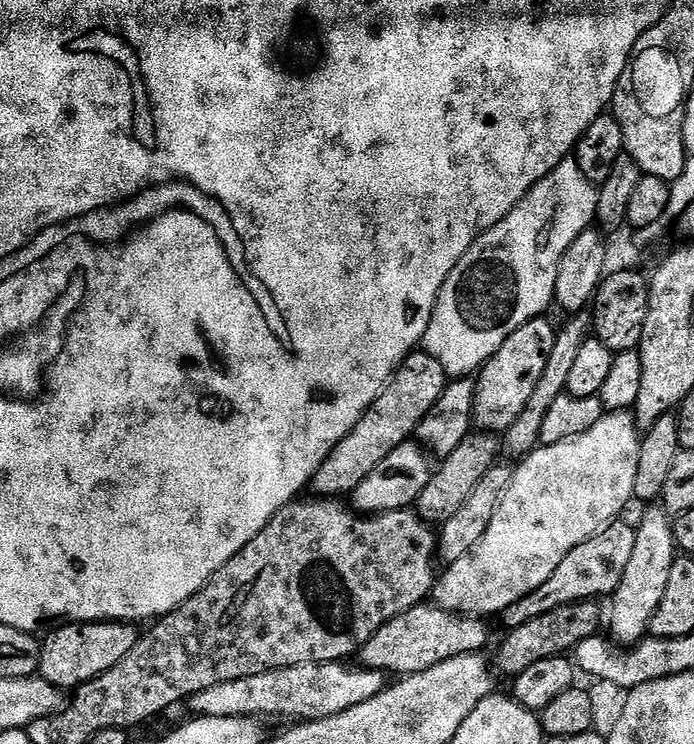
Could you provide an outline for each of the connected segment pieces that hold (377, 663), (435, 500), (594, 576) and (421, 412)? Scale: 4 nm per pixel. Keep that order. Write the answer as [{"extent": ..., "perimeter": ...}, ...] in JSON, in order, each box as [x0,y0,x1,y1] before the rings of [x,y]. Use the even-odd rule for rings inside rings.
[{"extent":[358,602,488,678],"perimeter":[[[425,602],[386,622],[386,626],[360,648],[358,660],[365,668],[385,674],[393,672],[396,678],[413,676],[430,670],[430,666],[438,666],[438,662],[446,662],[446,658],[458,658],[471,652],[483,653],[488,644],[488,628],[484,624],[487,623],[483,619],[453,614]]]},{"extent":[414,430,501,526],"perimeter":[[[483,430],[473,431],[455,448],[454,454],[445,456],[439,461],[440,468],[438,464],[430,482],[426,482],[426,490],[422,490],[422,494],[416,500],[414,505],[416,515],[433,526],[445,524],[450,518],[454,518],[454,514],[458,514],[458,510],[466,506],[474,486],[478,486],[478,482],[482,482],[482,478],[486,478],[488,471],[497,463],[501,452],[501,441],[493,433]]]},{"extent":[498,518,636,630],"perimeter":[[[624,518],[613,520],[607,528],[582,542],[582,546],[574,546],[574,550],[570,550],[570,554],[558,562],[558,570],[554,570],[554,574],[550,574],[550,578],[546,578],[538,590],[526,594],[526,598],[514,602],[514,606],[506,606],[506,610],[499,613],[498,620],[505,624],[505,629],[511,630],[526,626],[530,618],[538,618],[558,606],[577,604],[583,600],[599,601],[600,596],[611,597],[622,582],[622,574],[626,574],[635,537],[636,529],[631,523],[628,525]]]},{"extent":[311,350,446,498],"perimeter":[[[423,350],[413,352],[403,365],[397,368],[392,381],[384,387],[382,394],[368,407],[366,414],[362,414],[358,426],[354,426],[354,430],[350,430],[350,434],[346,434],[346,438],[342,438],[342,442],[338,442],[338,446],[330,450],[326,462],[322,462],[322,466],[312,477],[311,491],[316,491],[313,493],[320,498],[344,498],[352,493],[358,486],[358,482],[362,482],[362,478],[366,478],[373,472],[382,463],[382,458],[390,454],[390,450],[398,450],[398,446],[409,443],[415,437],[416,427],[433,411],[434,402],[438,402],[445,383],[446,373],[442,362],[438,362],[438,358],[434,358],[429,352]]]}]

